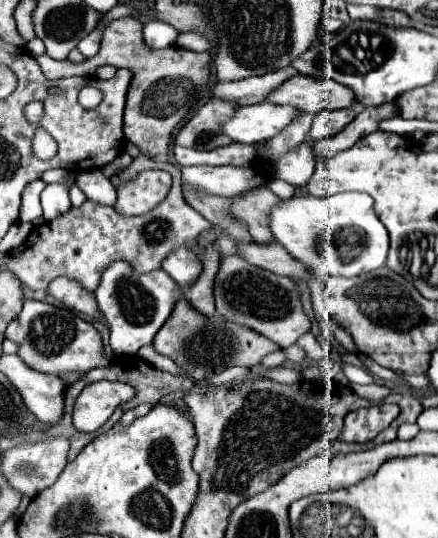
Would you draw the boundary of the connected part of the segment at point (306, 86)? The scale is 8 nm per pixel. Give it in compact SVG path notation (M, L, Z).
M292 76L282 82L266 98L270 104L294 106L300 112L318 114L322 110L350 108L354 104L354 94L350 88L334 80L314 80L308 76Z

